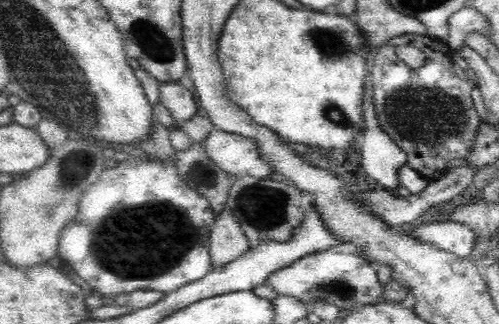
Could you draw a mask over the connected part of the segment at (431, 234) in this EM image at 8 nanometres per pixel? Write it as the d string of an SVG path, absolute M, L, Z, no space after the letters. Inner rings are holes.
M437 221L418 226L408 224L405 230L415 238L433 244L437 250L466 257L476 244L476 231L467 224L456 221Z

